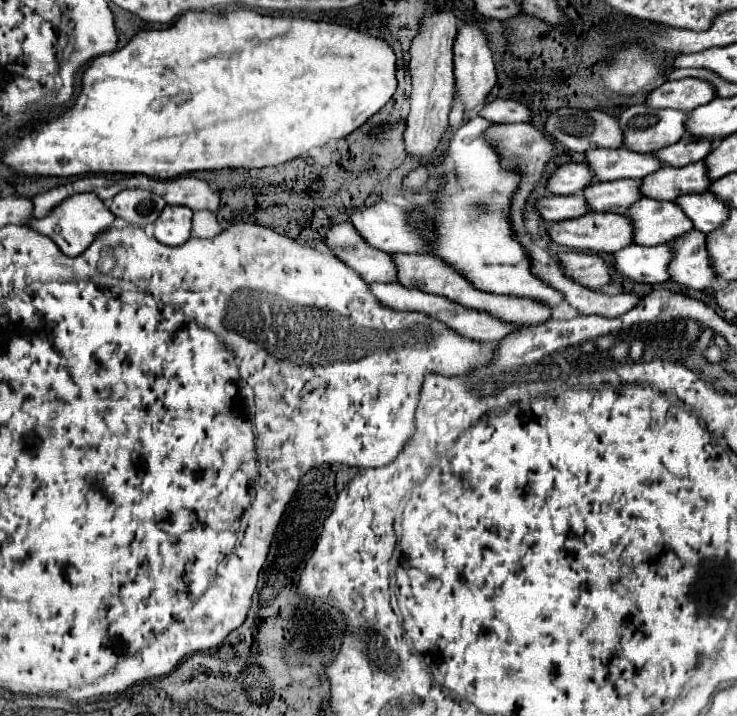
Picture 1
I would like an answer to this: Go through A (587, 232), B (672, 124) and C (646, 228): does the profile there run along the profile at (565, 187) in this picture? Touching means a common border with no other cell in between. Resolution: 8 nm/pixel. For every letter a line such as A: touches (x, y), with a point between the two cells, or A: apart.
A: apart
B: apart
C: apart

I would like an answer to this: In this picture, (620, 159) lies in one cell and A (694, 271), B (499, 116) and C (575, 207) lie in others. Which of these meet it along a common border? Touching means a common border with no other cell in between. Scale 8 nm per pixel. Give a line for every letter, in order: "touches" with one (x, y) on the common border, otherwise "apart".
A: apart
B: apart
C: apart

